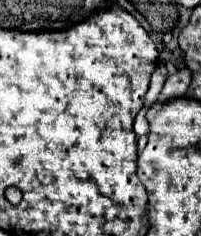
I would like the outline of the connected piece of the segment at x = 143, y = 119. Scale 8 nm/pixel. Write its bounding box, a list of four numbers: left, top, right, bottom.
[135,106,149,136]

